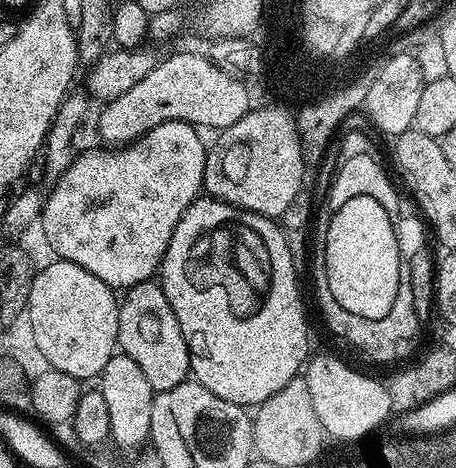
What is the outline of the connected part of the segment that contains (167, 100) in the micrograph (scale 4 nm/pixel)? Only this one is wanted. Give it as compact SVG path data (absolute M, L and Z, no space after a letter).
M204 53L162 57L133 88L104 103L98 136L106 147L120 148L136 142L164 122L189 122L198 128L210 126L213 132L220 132L250 111L249 90L246 83L232 79Z

